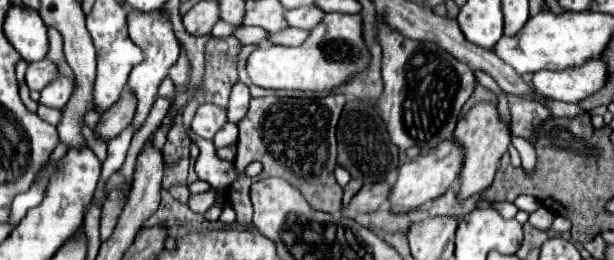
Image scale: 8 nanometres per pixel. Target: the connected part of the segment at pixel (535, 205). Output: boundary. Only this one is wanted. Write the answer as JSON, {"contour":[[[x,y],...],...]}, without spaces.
{"contour":[[[527,194],[519,195],[514,204],[519,210],[527,211],[529,214],[533,213],[540,207],[539,201],[535,197]]]}

